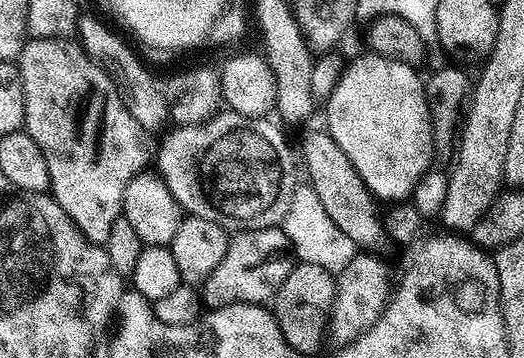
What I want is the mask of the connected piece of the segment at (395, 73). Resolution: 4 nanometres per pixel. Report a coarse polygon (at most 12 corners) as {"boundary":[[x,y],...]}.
{"boundary":[[371,51],[345,64],[326,132],[373,197],[434,165],[424,81]]}

